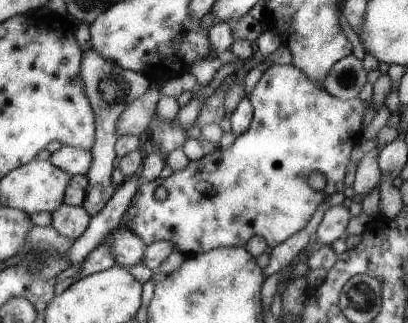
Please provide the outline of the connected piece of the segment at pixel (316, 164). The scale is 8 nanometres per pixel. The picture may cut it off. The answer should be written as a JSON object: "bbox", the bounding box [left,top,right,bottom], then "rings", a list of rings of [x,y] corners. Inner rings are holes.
{"bbox":[120,64,370,256],"rings":[[[272,64],[272,66],[262,74],[256,87],[247,94],[247,98],[250,100],[253,107],[251,127],[249,127],[242,135],[237,136],[235,144],[232,144],[232,146],[226,148],[226,150],[219,147],[209,148],[203,158],[196,161],[190,161],[187,168],[180,171],[174,171],[169,178],[166,178],[166,180],[155,179],[151,182],[141,181],[138,191],[133,197],[131,206],[128,208],[124,219],[121,221],[120,227],[125,227],[130,233],[136,234],[136,237],[139,236],[146,246],[153,244],[154,242],[167,241],[172,244],[174,252],[186,256],[200,255],[201,253],[206,253],[219,247],[242,247],[255,235],[264,238],[267,246],[272,250],[300,230],[304,229],[317,208],[327,197],[345,190],[344,180],[351,161],[351,147],[353,144],[357,143],[357,138],[364,130],[362,121],[370,102],[363,102],[358,97],[349,100],[341,100],[340,98],[331,96],[324,88],[318,87],[304,75],[302,70],[299,70],[292,64]],[[312,172],[320,172],[326,177],[326,188],[324,188],[324,190],[317,192],[308,185],[307,179]],[[161,186],[164,187],[168,193],[167,198],[162,201],[156,200],[154,197],[155,189]]]}

